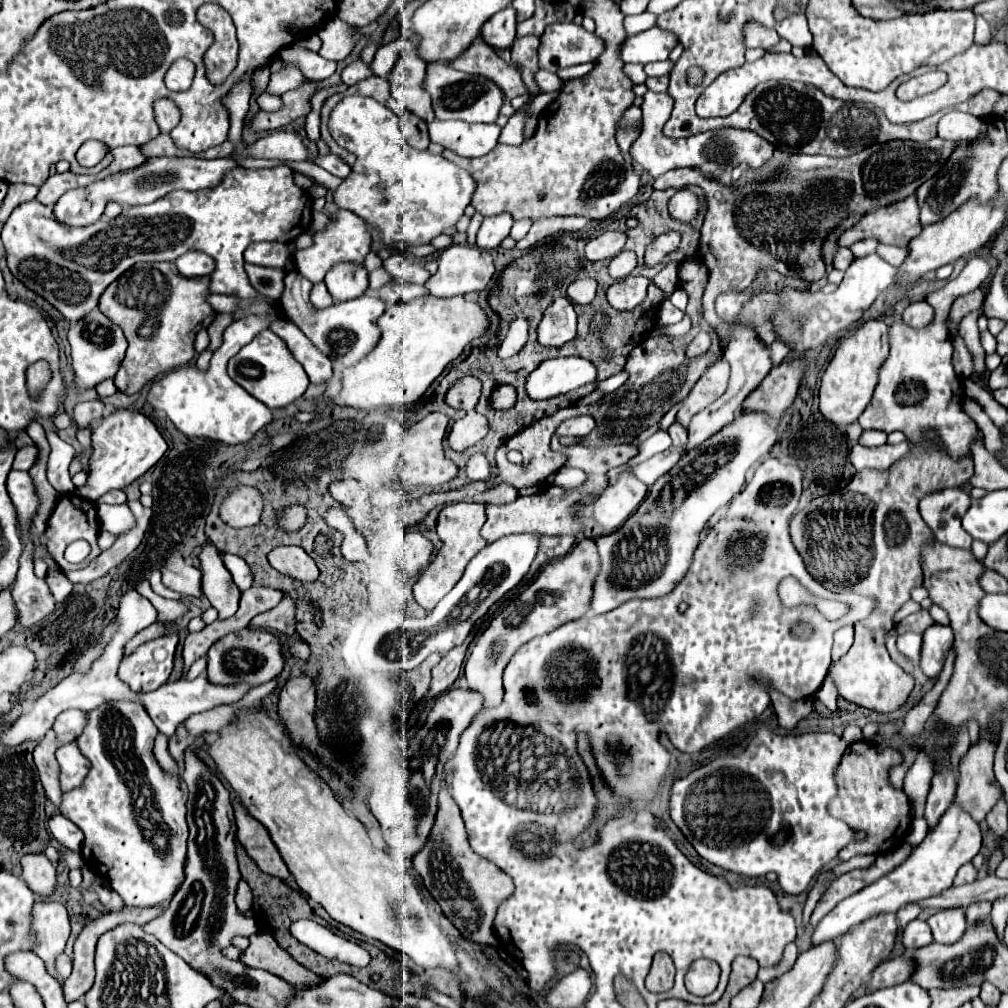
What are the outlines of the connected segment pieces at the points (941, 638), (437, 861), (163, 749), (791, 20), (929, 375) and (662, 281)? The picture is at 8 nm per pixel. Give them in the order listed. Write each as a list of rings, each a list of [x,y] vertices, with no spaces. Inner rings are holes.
[[[934,623],[924,631],[922,663],[920,663],[920,669],[924,671],[924,675],[928,675],[930,679],[936,679],[942,673],[944,659],[952,643],[954,643],[954,635],[948,625]]]
[[[442,783],[440,791],[440,809],[438,809],[438,821],[434,823],[434,835],[430,835],[430,843],[414,857],[414,869],[422,877],[424,887],[442,907],[444,915],[452,921],[452,925],[462,933],[464,939],[488,945],[496,941],[492,925],[494,911],[498,909],[498,903],[502,903],[502,899],[510,895],[514,883],[494,863],[478,857],[470,849],[460,809],[450,799],[446,783]]]
[[[158,735],[158,739],[156,739],[156,747],[154,747],[154,755],[156,755],[156,759],[162,763],[162,767],[166,767],[166,771],[174,771],[174,773],[178,773],[178,765],[176,765],[176,761],[170,757],[170,753],[168,753],[168,737],[166,735]]]
[[[802,13],[790,15],[786,19],[780,19],[774,27],[778,31],[778,35],[786,41],[790,41],[794,47],[812,47],[812,35],[808,31],[808,23],[806,17]]]
[[[972,255],[958,279],[930,293],[926,301],[936,309],[936,319],[924,329],[910,329],[904,323],[894,323],[890,329],[890,355],[880,367],[880,379],[870,405],[860,415],[862,429],[878,429],[884,433],[902,431],[910,441],[920,439],[922,429],[936,429],[942,447],[954,459],[970,455],[970,443],[978,431],[976,423],[962,409],[962,381],[952,367],[952,337],[944,325],[956,297],[980,287],[992,275],[992,265],[984,255]]]
[[[670,261],[670,263],[654,277],[654,283],[657,284],[658,287],[664,289],[664,301],[668,300],[676,289],[675,286],[679,280],[679,265],[680,263],[678,263],[678,261]]]

